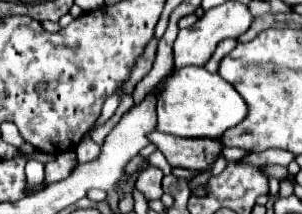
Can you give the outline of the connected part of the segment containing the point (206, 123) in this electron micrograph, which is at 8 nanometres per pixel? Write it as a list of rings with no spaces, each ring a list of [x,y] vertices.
[[[183,67],[177,73],[171,73],[167,81],[159,87],[159,103],[157,103],[157,131],[171,133],[177,137],[221,137],[227,129],[239,125],[247,115],[247,103],[243,97],[227,83],[223,77],[209,73],[205,67]]]

